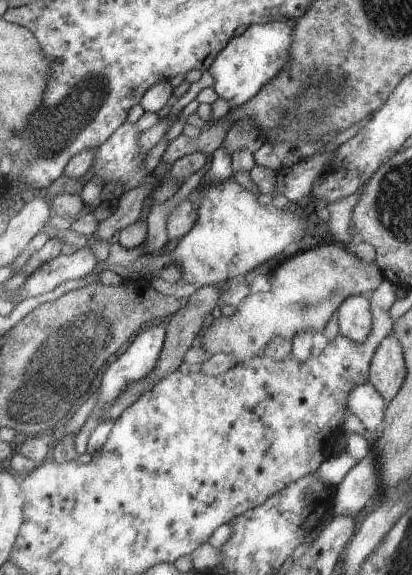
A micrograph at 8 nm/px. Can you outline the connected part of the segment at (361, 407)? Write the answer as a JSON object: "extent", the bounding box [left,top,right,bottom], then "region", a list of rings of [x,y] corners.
{"extent":[349,383,387,434],"region":[[[370,383],[356,386],[350,392],[349,409],[366,430],[379,434],[382,430],[387,403]]]}

